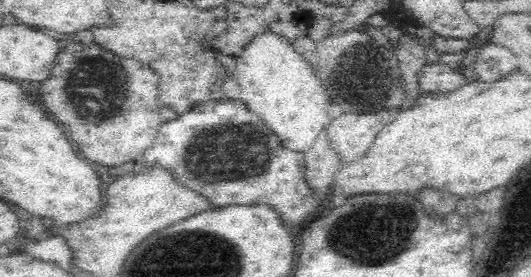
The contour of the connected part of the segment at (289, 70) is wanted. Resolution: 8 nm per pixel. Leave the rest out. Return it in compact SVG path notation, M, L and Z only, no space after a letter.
M265 34L256 37L245 47L232 73L240 85L240 99L253 113L263 119L263 123L277 135L277 139L281 141L285 149L295 151L295 153L305 153L307 149L311 149L317 135L329 123L329 113L327 113L327 101L325 101L323 87L317 81L315 69L304 60L304 55L296 51L287 40L283 39L283 36Z

